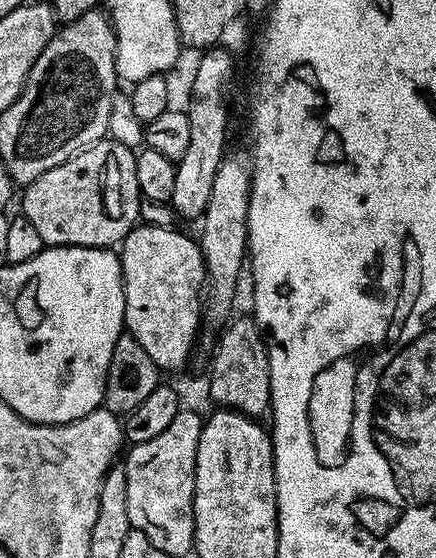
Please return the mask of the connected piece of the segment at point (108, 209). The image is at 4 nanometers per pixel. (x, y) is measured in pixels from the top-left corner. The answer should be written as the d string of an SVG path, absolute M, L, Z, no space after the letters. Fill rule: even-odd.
M104 139L93 143L88 149L75 153L65 163L37 175L22 190L22 216L33 223L33 227L41 234L44 246L72 245L73 247L89 247L90 249L106 249L122 242L130 229L139 221L140 195L137 187L137 167L135 153L121 143Z

